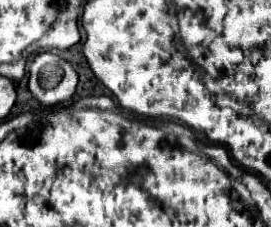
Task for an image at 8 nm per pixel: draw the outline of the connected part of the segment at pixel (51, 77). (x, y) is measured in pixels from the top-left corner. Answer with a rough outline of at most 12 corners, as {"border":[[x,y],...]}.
{"border":[[40,53],[28,69],[28,89],[42,105],[76,91],[74,67]]}

